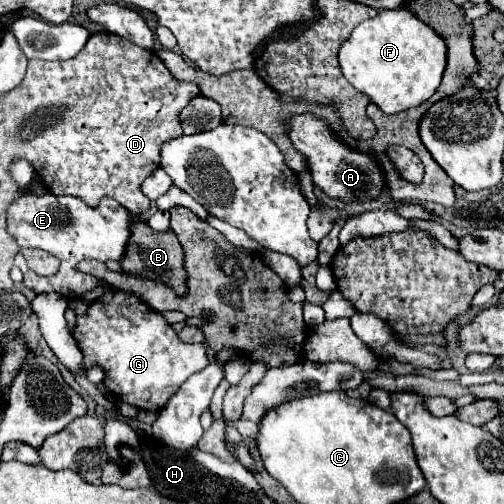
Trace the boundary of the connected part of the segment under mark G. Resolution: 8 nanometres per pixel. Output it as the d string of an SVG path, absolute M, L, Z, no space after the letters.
M106 282L98 286L104 290L102 296L94 306L88 306L86 314L78 316L78 324L74 324L72 332L78 348L82 348L82 356L86 356L84 372L92 366L100 366L110 394L138 410L158 412L192 374L210 364L206 346L178 340L178 334L166 318L148 304L142 304L142 300L130 296L130 292L122 292Z

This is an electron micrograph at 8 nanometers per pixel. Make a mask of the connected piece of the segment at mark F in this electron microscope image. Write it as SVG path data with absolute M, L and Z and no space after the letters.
M406 8L382 10L378 12L376 18L370 18L354 28L352 36L342 44L338 52L338 60L340 60L344 78L358 92L366 94L370 102L374 102L384 114L398 114L398 112L420 106L436 92L442 80L442 72L446 68L446 44L434 30L430 30L424 22L420 22Z

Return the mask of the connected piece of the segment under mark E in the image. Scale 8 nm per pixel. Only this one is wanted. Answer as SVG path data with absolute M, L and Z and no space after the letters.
M50 192L44 196L18 196L8 206L8 232L16 238L20 248L40 248L62 260L62 266L54 276L38 276L28 268L28 262L24 258L24 264L16 264L24 274L24 284L36 294L58 292L70 300L80 298L88 290L94 290L98 280L90 274L82 274L76 264L92 258L100 262L122 260L130 236L130 220L132 214L116 200L108 198L102 198L96 208L90 208L74 196L54 196Z

